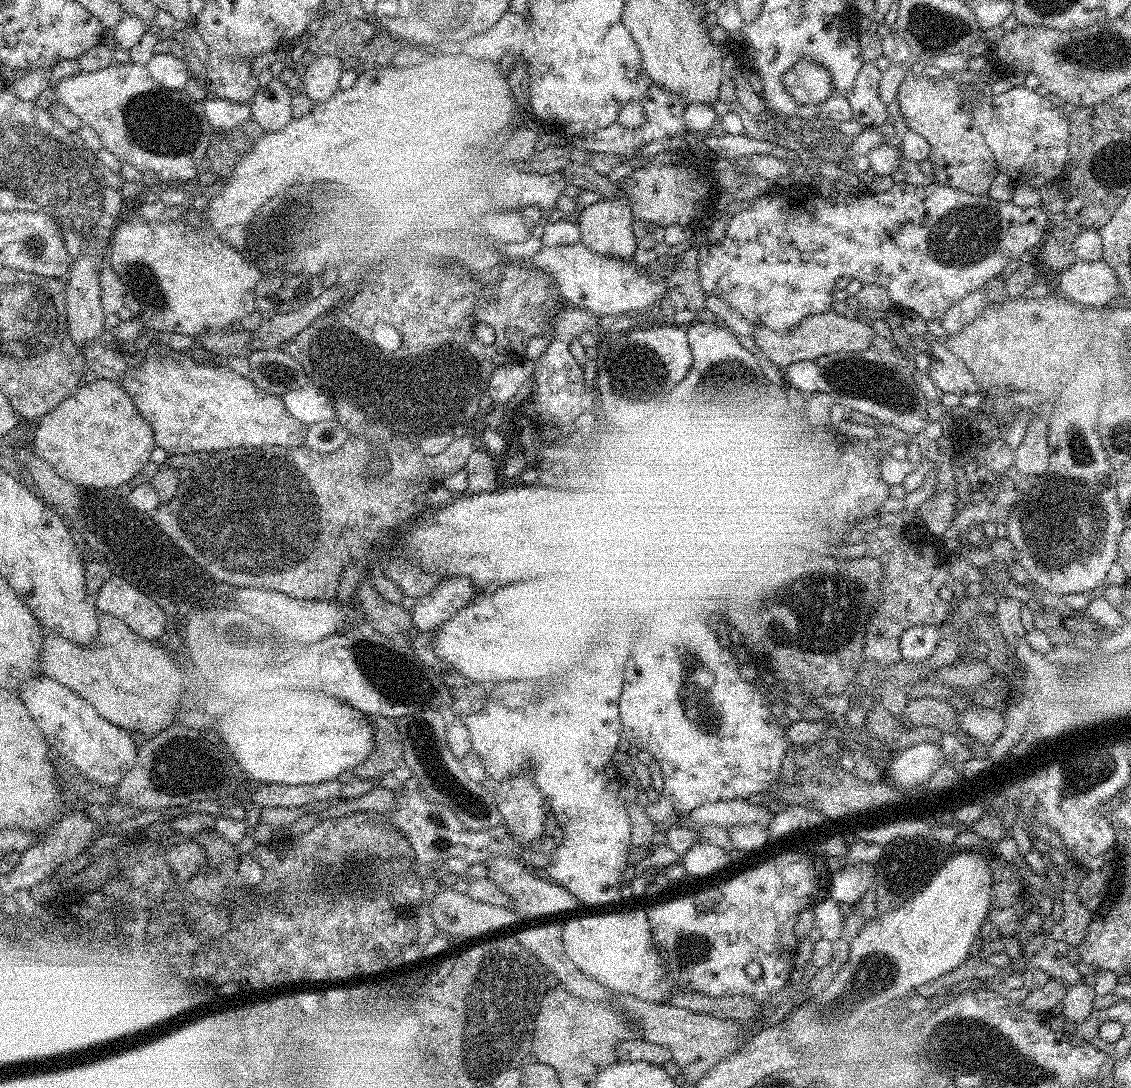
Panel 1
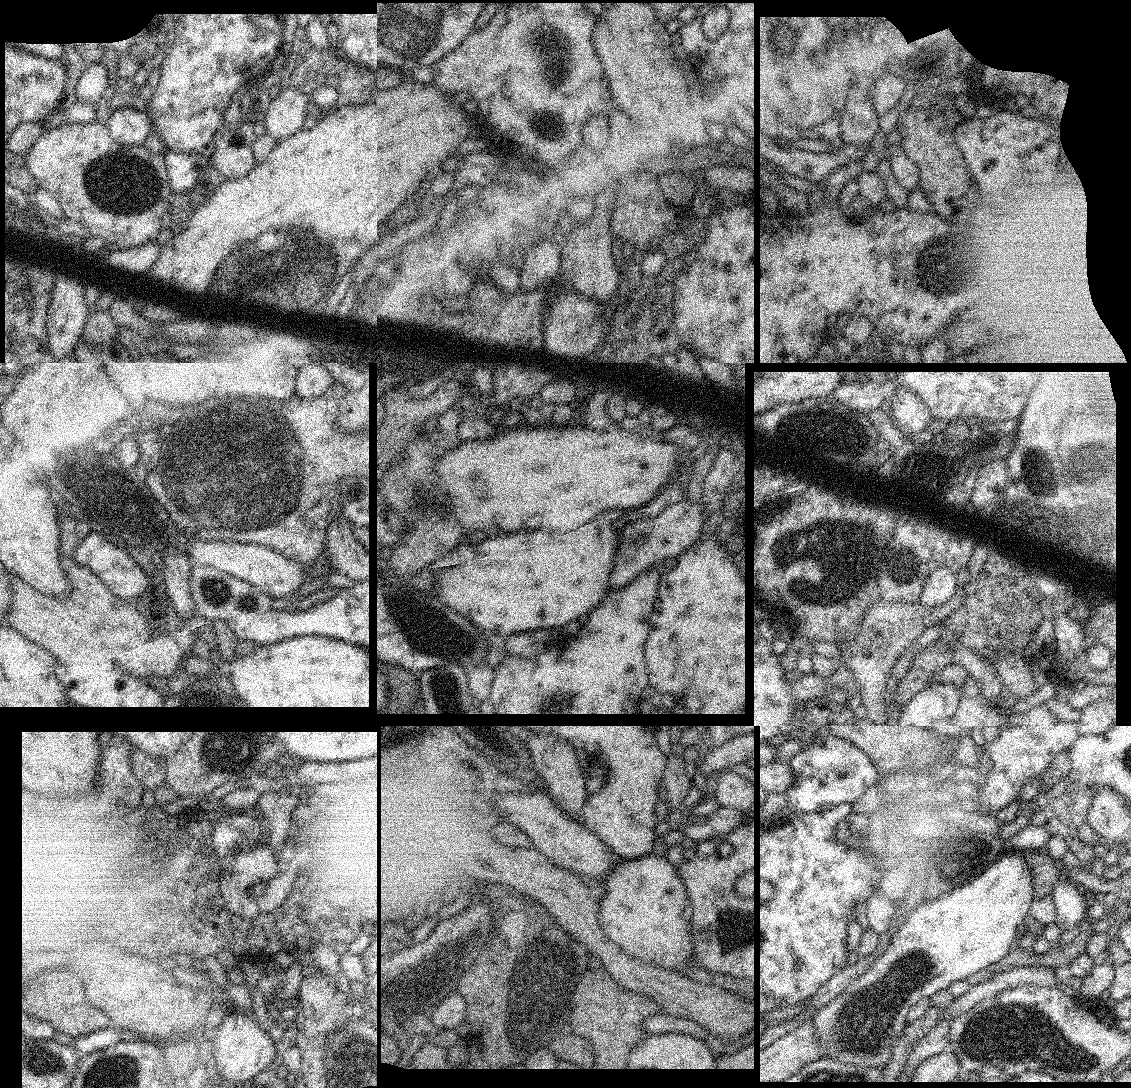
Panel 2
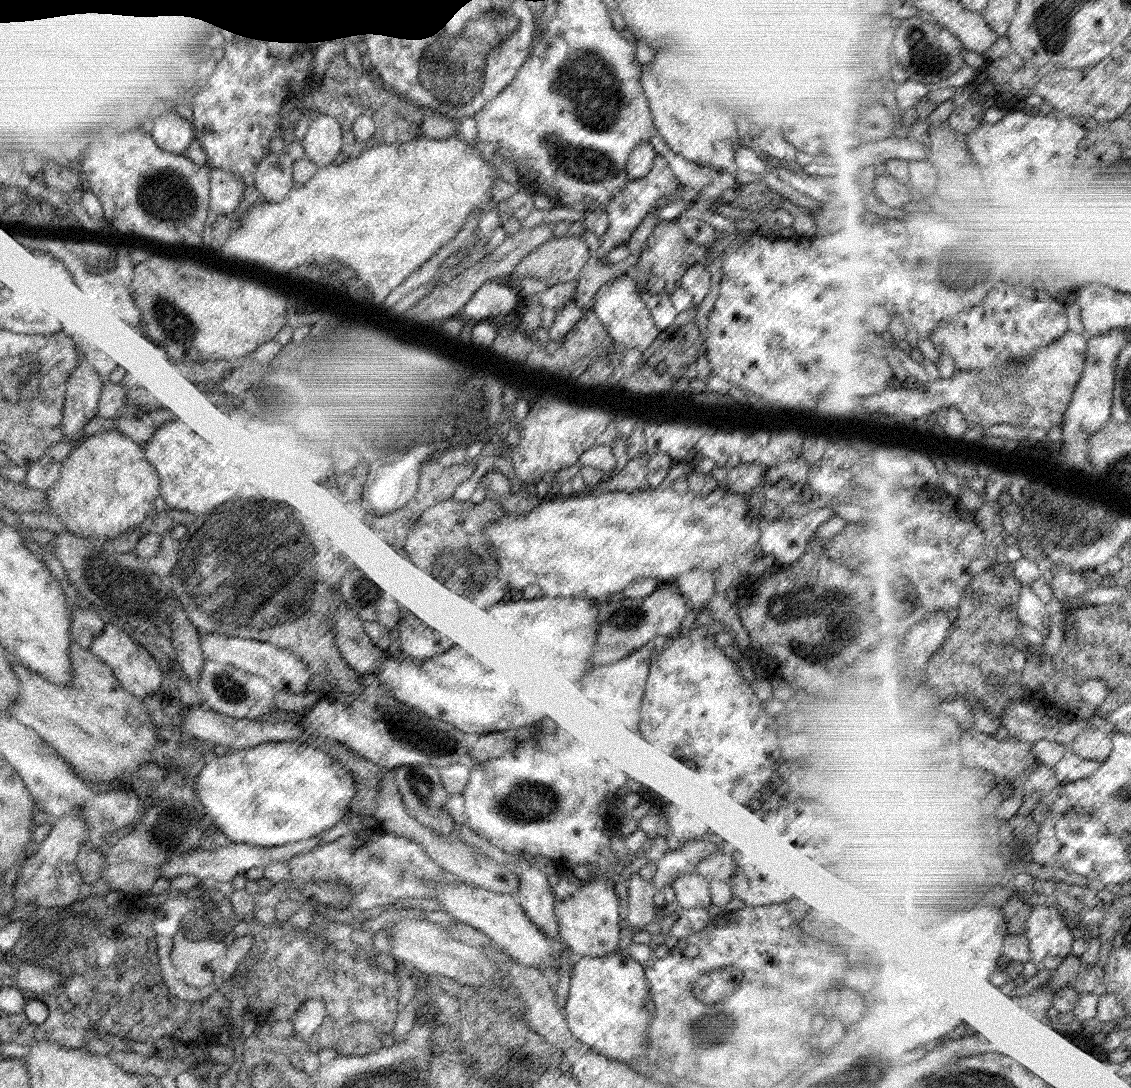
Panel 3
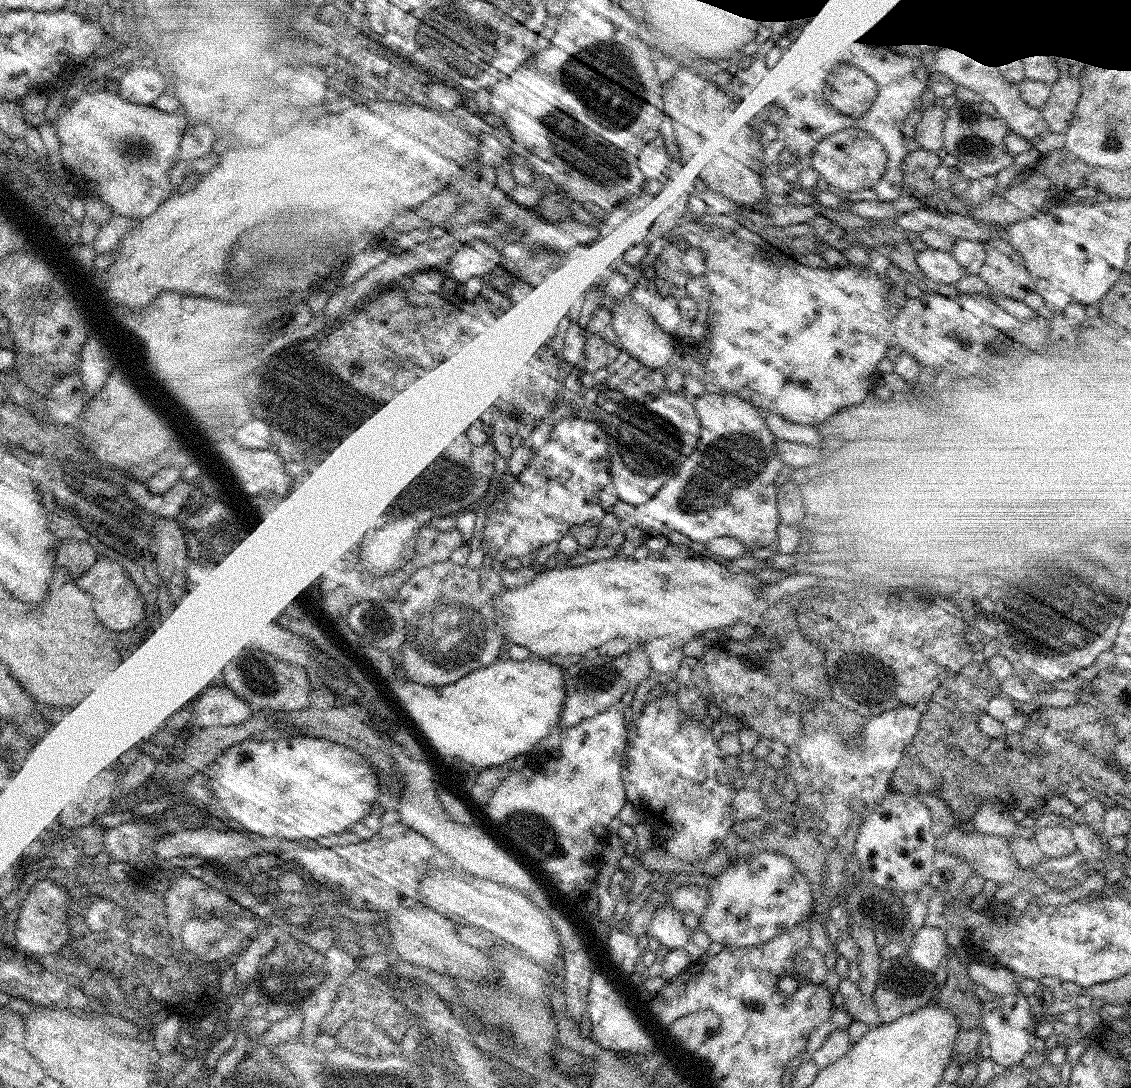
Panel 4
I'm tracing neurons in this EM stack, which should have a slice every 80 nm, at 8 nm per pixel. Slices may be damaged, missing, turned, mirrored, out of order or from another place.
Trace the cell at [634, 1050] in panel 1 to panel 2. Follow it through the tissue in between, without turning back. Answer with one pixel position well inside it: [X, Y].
[659, 1024]

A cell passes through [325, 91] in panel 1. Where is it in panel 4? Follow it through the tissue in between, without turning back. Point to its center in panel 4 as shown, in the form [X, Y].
[306, 88]

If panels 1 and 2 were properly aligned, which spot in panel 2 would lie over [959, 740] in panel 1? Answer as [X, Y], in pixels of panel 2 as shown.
[975, 676]

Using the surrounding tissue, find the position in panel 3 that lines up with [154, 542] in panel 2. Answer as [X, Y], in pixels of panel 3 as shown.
[172, 641]

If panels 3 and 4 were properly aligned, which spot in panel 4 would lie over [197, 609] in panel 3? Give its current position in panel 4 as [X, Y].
[196, 548]

